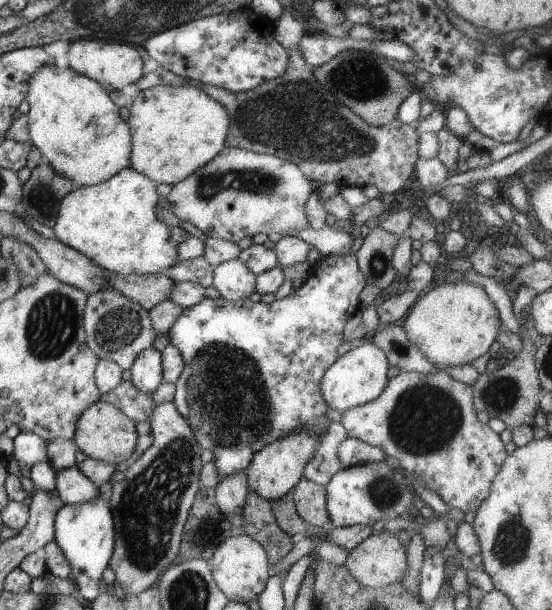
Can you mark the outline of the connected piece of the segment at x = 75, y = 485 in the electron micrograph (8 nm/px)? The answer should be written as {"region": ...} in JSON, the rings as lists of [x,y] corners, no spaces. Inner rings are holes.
{"region":[[[77,464],[55,474],[55,491],[65,504],[80,504],[100,496],[99,487],[78,469]]]}

